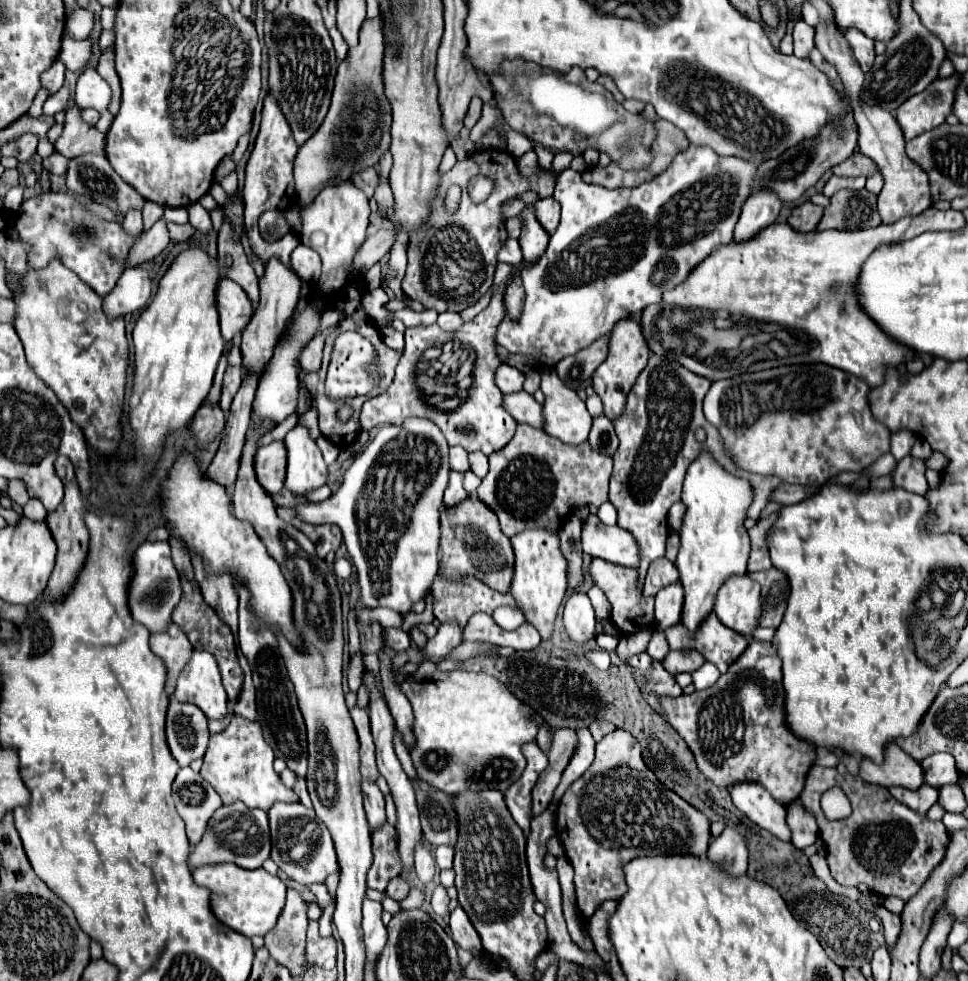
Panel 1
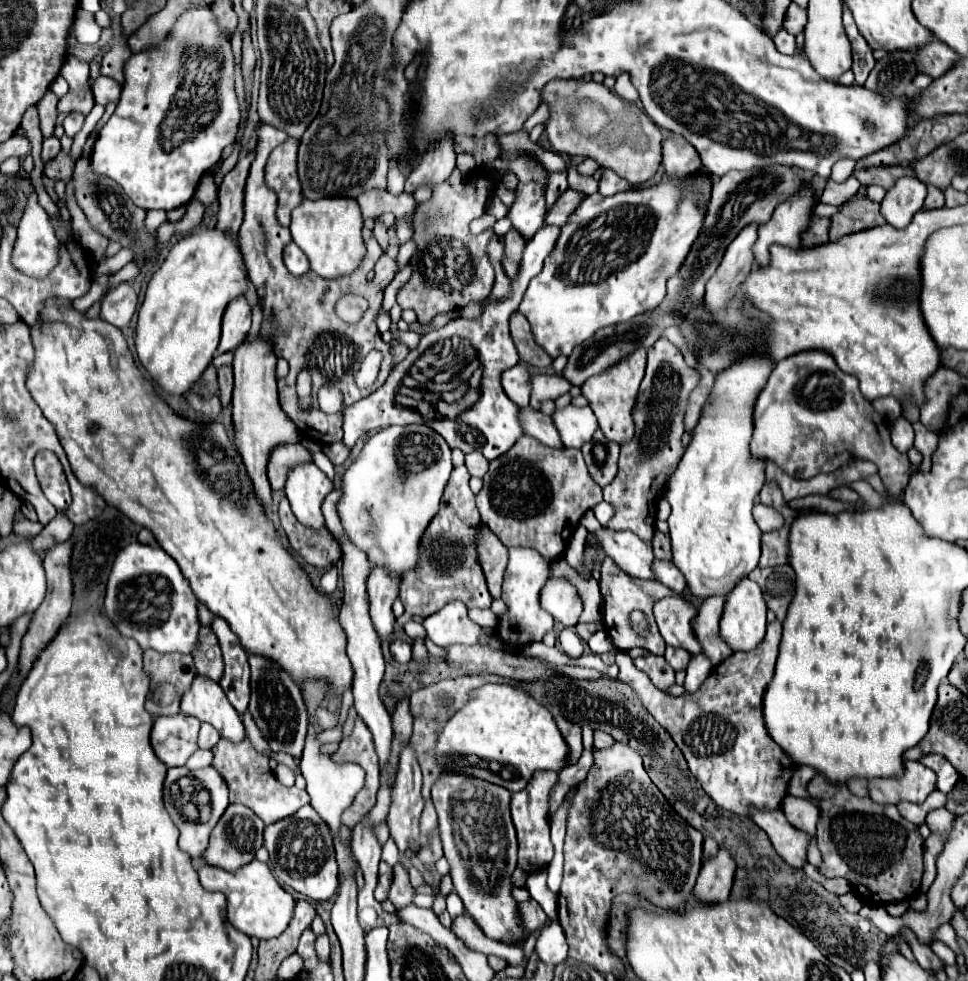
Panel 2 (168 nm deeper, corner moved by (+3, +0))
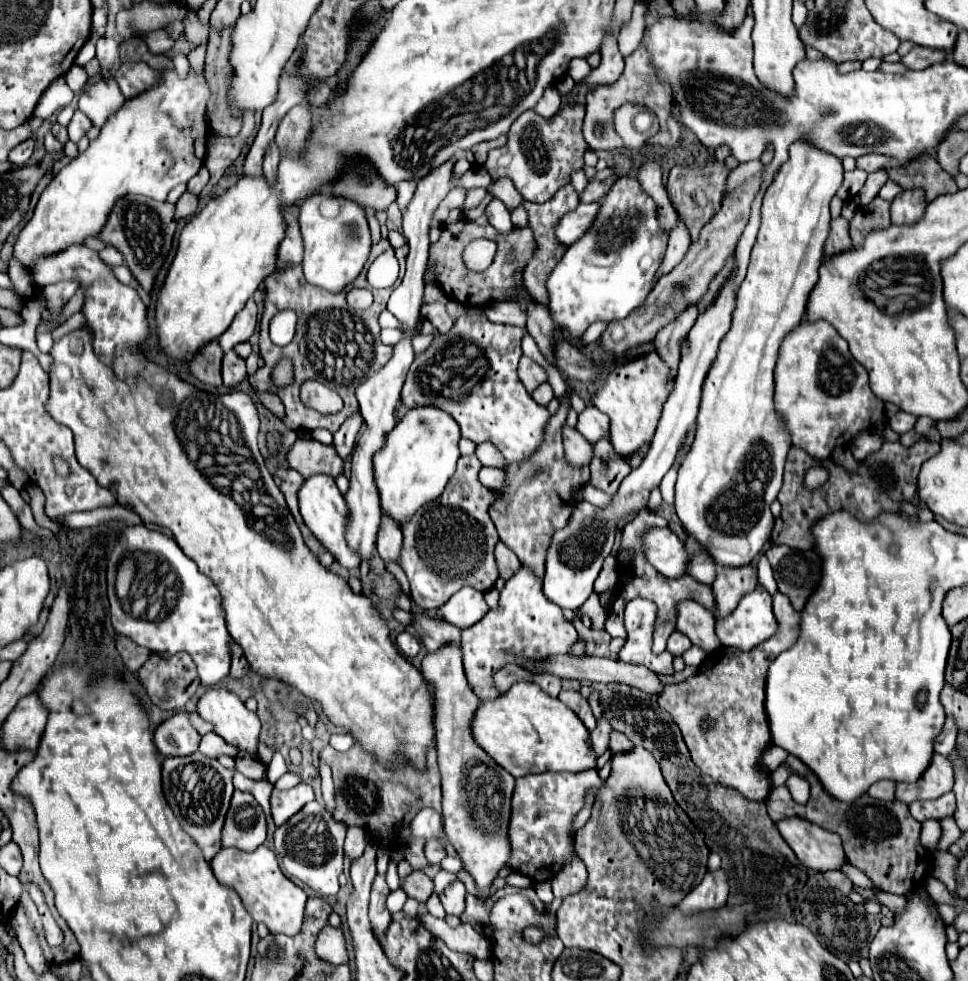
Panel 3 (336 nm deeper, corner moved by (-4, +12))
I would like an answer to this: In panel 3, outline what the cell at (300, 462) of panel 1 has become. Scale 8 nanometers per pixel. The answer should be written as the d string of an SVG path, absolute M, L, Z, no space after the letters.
M311 475L305 479L303 487L299 489L299 509L305 519L305 525L313 531L313 535L335 555L335 559L347 567L359 567L359 557L355 551L351 551L345 543L345 521L347 521L347 509L345 509L345 499L341 491L335 485L335 479L331 475Z

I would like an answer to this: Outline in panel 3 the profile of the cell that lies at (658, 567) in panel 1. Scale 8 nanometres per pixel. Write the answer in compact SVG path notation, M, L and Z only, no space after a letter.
M687 539L685 549L687 549L687 555L689 555L687 575L691 575L695 581L699 581L703 585L711 585L713 579L715 579L713 559L705 551L701 551L701 547L693 539Z

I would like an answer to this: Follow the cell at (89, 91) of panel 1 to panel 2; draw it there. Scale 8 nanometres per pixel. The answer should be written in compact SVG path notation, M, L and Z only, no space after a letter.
M98 77L92 83L94 99L96 99L96 103L102 103L102 105L106 105L106 103L118 103L120 91L122 91L122 87L118 85L118 81L114 81L110 77Z

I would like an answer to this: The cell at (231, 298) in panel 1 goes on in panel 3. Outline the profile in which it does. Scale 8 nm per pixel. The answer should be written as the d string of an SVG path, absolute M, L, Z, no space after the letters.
M249 299L245 307L235 315L229 329L219 337L219 345L223 347L223 351L233 349L237 343L249 341L249 337L255 331L255 325L257 325L257 305L253 299Z

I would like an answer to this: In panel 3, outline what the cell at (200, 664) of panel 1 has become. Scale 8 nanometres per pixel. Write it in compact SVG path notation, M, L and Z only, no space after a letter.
M225 687L207 689L199 703L197 713L215 725L215 733L221 735L227 743L235 745L241 751L255 753L257 737L261 729L259 717L245 707L239 695L227 691Z

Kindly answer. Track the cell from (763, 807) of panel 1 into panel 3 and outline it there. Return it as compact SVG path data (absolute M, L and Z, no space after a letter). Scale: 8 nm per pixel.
M785 817L775 825L805 867L825 873L847 863L837 833L825 831L801 817Z

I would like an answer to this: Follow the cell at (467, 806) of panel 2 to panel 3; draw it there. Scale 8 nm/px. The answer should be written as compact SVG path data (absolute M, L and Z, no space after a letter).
M447 645L437 653L427 653L421 667L433 697L433 723L443 787L443 823L449 843L463 861L463 869L475 879L481 901L487 901L493 879L511 859L509 819L515 777L499 767L471 737L471 717L479 705L469 687L461 663L461 649Z

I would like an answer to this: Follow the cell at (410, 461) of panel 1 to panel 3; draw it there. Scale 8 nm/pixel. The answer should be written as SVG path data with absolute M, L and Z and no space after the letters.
M437 407L409 409L393 427L393 431L389 431L389 435L385 437L385 445L373 455L373 477L379 491L383 515L389 515L399 527L403 527L413 517L413 513L417 513L425 503L437 499L443 493L451 475L455 473L457 459L461 457L457 447L459 439L459 427L445 411Z

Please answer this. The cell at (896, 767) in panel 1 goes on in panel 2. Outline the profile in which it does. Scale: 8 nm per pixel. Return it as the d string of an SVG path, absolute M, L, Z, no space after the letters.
M920 761L904 763L904 777L900 779L872 779L870 799L874 803L922 803L936 789L936 773L924 767Z

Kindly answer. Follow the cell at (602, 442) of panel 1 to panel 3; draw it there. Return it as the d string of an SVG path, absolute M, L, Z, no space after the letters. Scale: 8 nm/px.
M609 439L593 443L591 485L603 489L609 495L615 495L617 487L629 475L629 471L631 471L629 463L613 449Z

